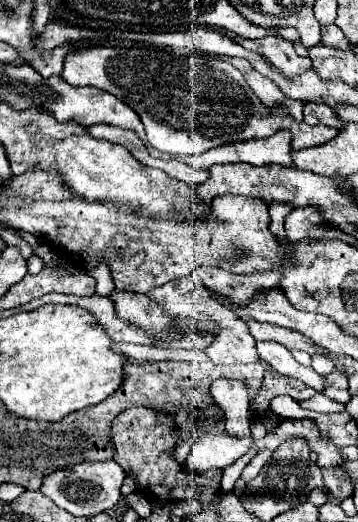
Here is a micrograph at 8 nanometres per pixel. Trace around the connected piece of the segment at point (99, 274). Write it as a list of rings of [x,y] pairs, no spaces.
[[[102,263],[90,270],[90,275],[96,280],[97,294],[107,296],[115,289],[110,269],[106,264]]]

